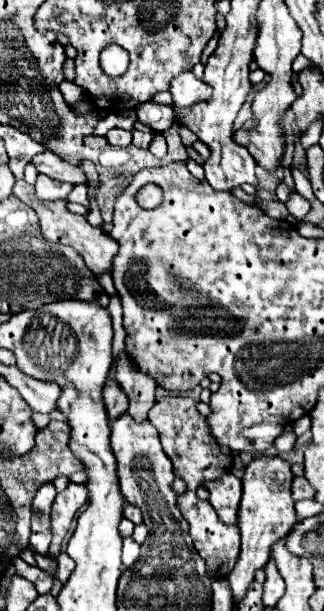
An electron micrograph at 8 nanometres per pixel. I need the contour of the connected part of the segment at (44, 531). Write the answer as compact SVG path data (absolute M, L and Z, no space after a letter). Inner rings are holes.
M46 482L40 486L40 490L34 496L32 502L31 532L30 544L34 546L36 552L48 554L50 546L50 508L56 498L56 488L52 482Z

